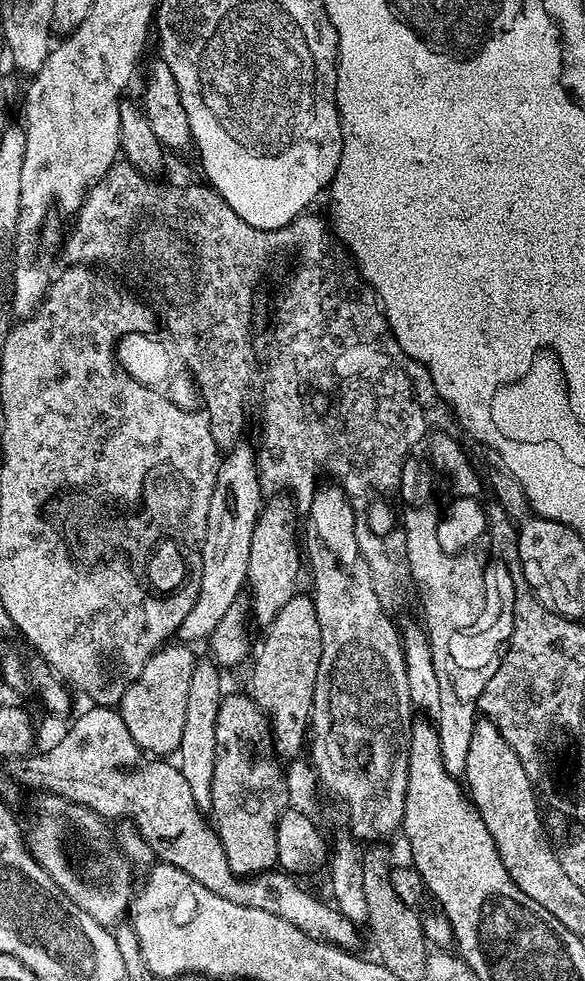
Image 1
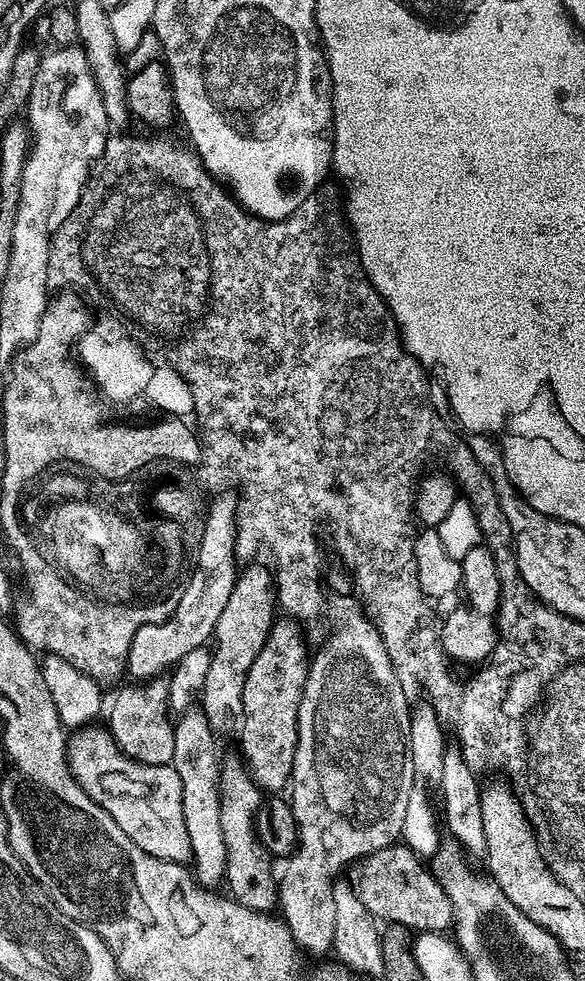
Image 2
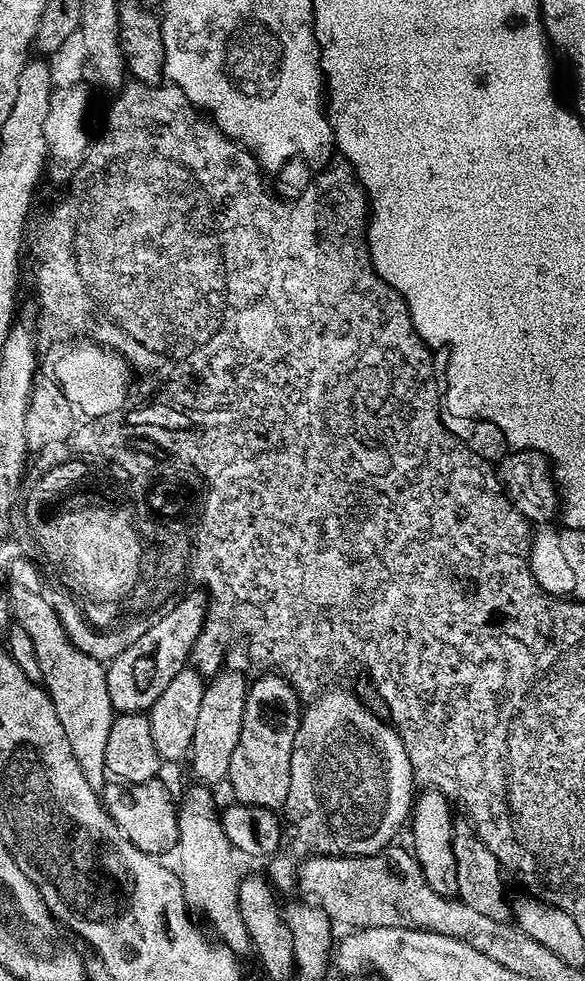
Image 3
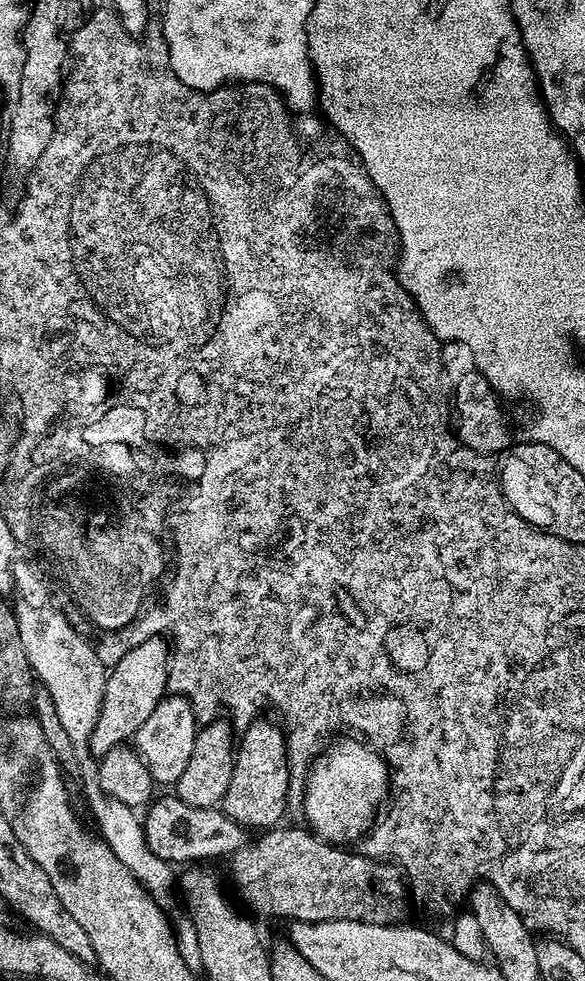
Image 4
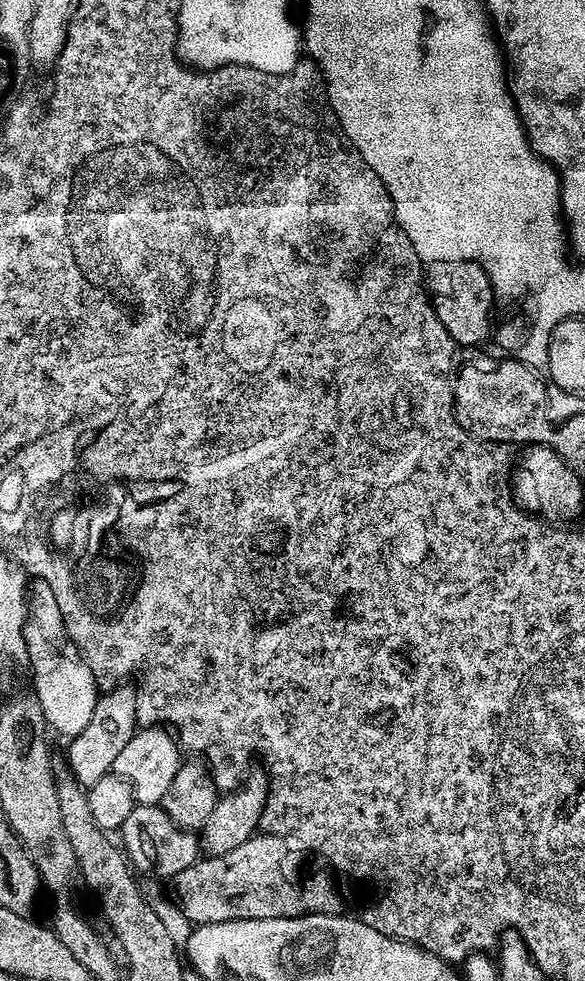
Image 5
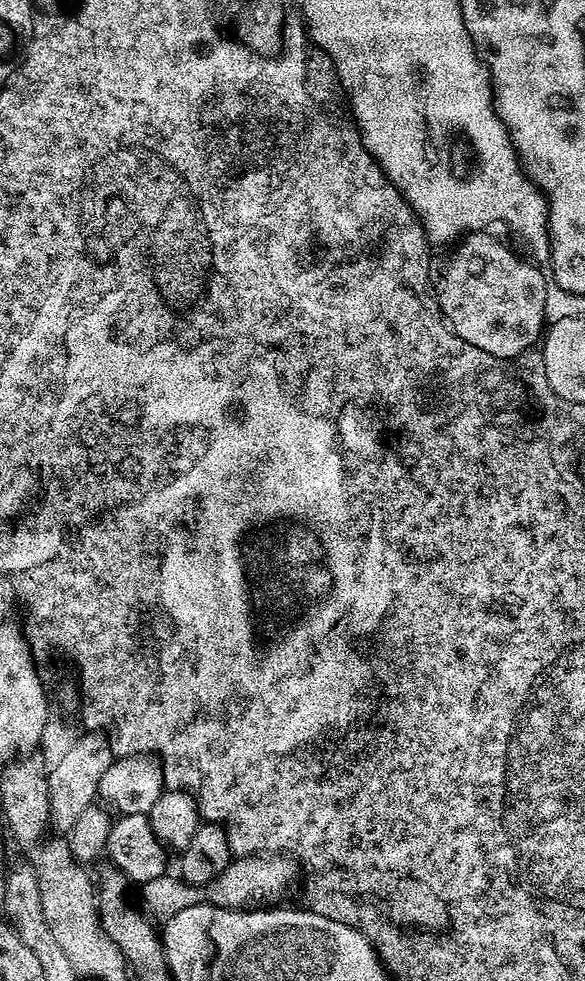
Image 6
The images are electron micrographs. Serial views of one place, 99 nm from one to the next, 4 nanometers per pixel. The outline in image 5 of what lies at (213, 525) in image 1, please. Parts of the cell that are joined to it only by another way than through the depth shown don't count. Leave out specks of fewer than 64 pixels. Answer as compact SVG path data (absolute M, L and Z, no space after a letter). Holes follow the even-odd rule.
M121 682L117 688L107 689L97 699L94 706L94 715L90 717L90 723L82 734L71 737L72 744L66 749L68 764L72 768L72 773L78 778L78 782L85 786L91 786L104 776L112 772L114 758L118 758L126 742L138 731L136 722L137 689L131 688L131 683Z

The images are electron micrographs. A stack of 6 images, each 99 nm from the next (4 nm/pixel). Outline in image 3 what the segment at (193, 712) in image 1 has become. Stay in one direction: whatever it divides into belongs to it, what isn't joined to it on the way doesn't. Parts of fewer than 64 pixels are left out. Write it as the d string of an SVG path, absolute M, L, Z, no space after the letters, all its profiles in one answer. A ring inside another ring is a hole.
M192 782L192 785L184 792L184 797L179 797L178 811L176 821L178 822L178 838L176 839L176 847L174 849L174 857L176 856L176 864L174 863L174 871L182 882L182 890L184 891L184 901L187 902L189 909L193 913L202 915L208 919L207 927L216 931L215 939L219 943L228 947L231 952L243 954L249 951L250 941L248 931L246 930L246 922L242 922L242 914L238 906L238 890L242 879L242 871L240 872L241 857L226 836L223 829L221 813L216 808L216 800L212 797L213 789L209 785L199 782Z

